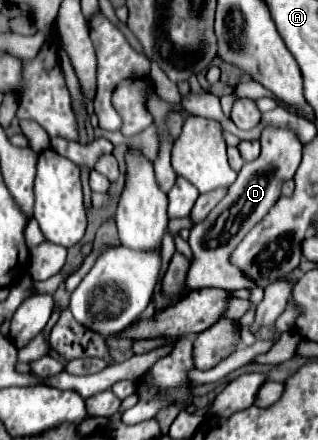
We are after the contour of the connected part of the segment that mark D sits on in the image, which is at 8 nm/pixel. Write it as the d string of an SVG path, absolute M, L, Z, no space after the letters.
M266 129L262 133L262 153L258 159L246 163L242 167L242 171L238 173L238 179L230 185L228 195L206 215L206 219L202 219L200 223L196 223L190 229L190 249L192 249L192 261L190 261L190 269L188 269L188 277L186 277L186 291L180 295L186 297L190 291L198 291L198 289L206 289L206 287L218 287L218 289L248 289L250 291L250 311L246 311L246 315L242 317L242 325L244 331L248 331L248 327L254 323L254 315L256 315L256 307L262 301L262 287L258 287L258 283L254 279L248 279L236 265L230 263L230 251L234 251L238 247L238 243L246 237L246 233L256 227L266 213L276 205L276 201L280 199L280 189L284 185L284 181L292 179L298 165L300 165L300 157L302 157L302 143L296 139L296 135L292 131L286 129Z

